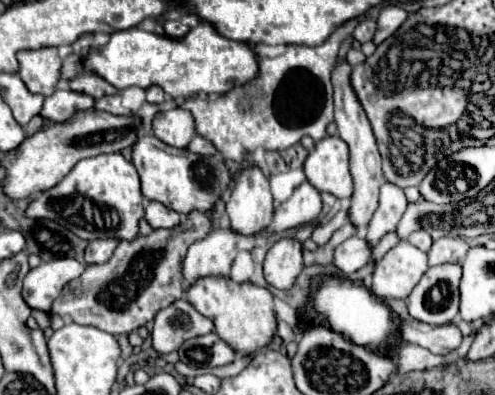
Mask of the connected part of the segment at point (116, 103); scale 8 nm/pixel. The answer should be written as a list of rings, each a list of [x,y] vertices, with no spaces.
[[[121,95],[101,97],[101,99],[97,99],[95,107],[101,111],[107,111],[107,113],[115,113],[115,115],[131,115],[131,111],[121,105]]]

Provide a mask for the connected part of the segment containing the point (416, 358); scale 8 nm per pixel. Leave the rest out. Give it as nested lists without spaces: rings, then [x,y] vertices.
[[[475,335],[465,337],[461,347],[457,351],[453,351],[451,355],[433,355],[431,351],[423,349],[419,345],[405,345],[399,349],[399,373],[407,373],[407,371],[415,371],[415,369],[431,369],[431,367],[453,363],[459,357],[467,355],[473,337]]]

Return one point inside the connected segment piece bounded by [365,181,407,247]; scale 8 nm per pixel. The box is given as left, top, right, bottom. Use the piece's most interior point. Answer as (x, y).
(392, 202)

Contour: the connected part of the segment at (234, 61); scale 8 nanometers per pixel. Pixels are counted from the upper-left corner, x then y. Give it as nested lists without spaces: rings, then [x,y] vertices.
[[[199,23],[181,39],[155,35],[137,27],[115,31],[107,45],[91,47],[81,57],[79,65],[83,71],[99,73],[99,77],[115,85],[119,91],[127,87],[147,89],[151,85],[159,85],[165,95],[173,99],[185,99],[201,91],[207,95],[223,95],[259,73],[253,47],[247,43],[227,41],[223,35],[215,33],[209,23]]]

